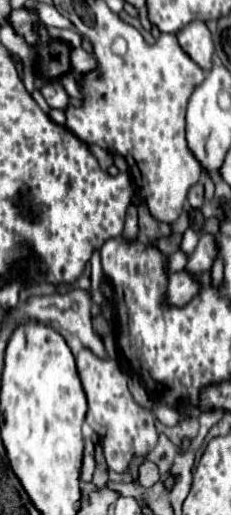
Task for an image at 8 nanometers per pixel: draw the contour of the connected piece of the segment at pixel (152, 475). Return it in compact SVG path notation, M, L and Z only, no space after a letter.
M144 461L144 463L140 465L140 477L138 477L138 483L140 483L142 487L152 487L152 485L156 485L158 481L160 481L158 467L156 467L154 463L150 463L150 461Z

